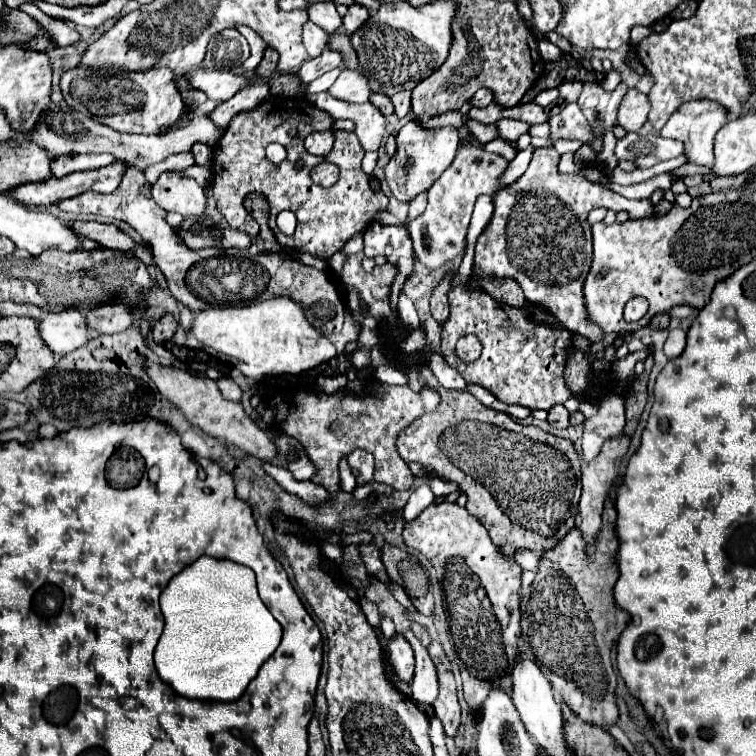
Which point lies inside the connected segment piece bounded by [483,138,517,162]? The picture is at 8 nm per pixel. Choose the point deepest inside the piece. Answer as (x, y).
(498, 146)

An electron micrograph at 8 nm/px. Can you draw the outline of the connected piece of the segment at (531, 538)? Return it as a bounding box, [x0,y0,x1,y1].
[395,354,581,558]

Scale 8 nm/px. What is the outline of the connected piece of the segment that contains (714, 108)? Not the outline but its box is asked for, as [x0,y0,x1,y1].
[661,102,727,168]

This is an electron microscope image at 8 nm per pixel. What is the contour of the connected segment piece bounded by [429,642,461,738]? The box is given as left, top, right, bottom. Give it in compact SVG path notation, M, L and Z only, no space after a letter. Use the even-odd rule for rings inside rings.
M431 642L429 654L431 654L431 658L437 666L437 674L439 674L439 696L433 704L435 716L443 722L445 734L449 738L455 738L457 728L461 724L461 706L459 706L459 700L457 700L453 670L451 670L451 664L449 664L449 660L447 660L439 642Z

